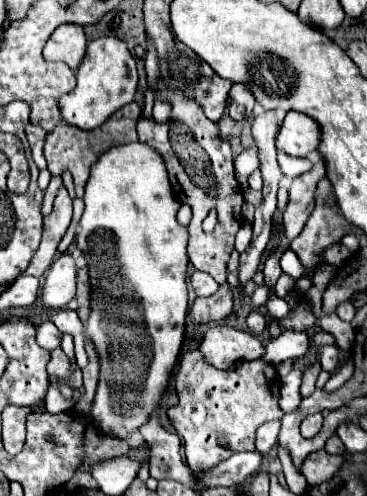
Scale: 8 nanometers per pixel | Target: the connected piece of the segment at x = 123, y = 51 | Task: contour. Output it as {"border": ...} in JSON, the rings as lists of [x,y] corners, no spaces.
{"border":[[[104,35],[88,43],[86,59],[76,71],[76,89],[60,97],[62,119],[80,129],[100,127],[112,113],[134,101],[138,87],[136,59],[128,51],[128,45],[116,35]]]}

